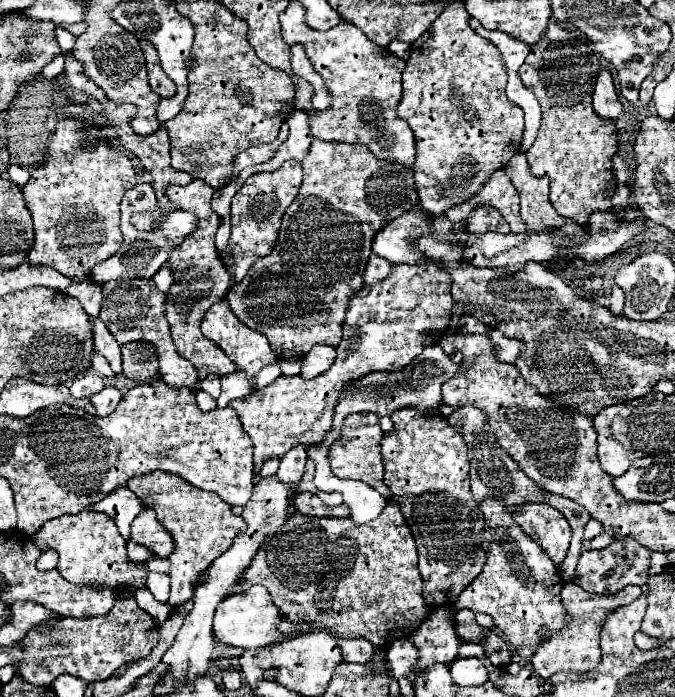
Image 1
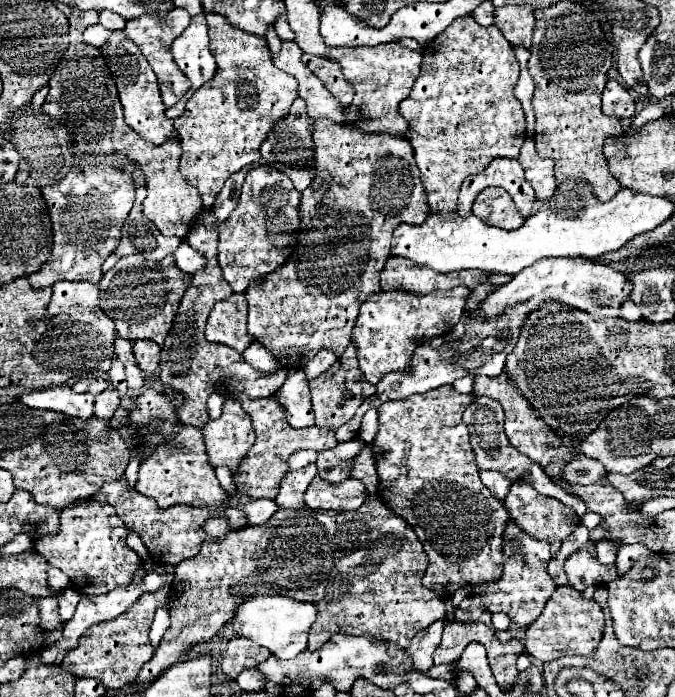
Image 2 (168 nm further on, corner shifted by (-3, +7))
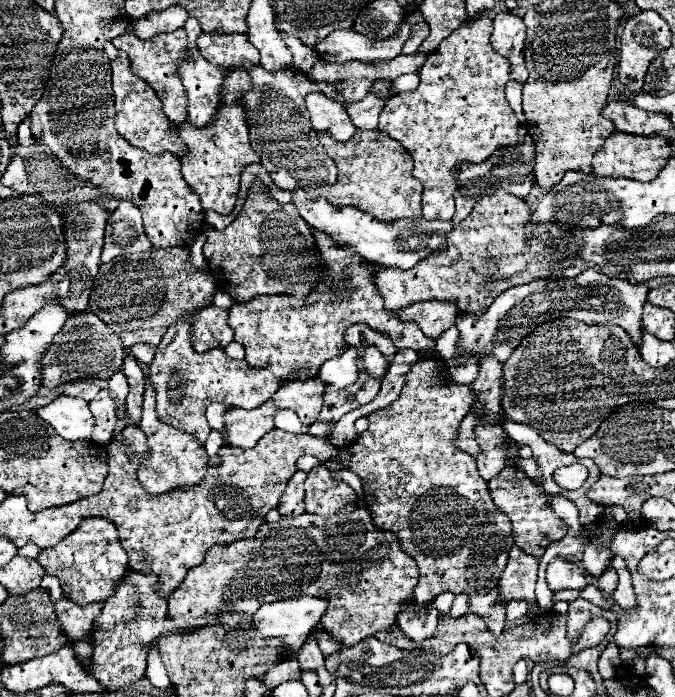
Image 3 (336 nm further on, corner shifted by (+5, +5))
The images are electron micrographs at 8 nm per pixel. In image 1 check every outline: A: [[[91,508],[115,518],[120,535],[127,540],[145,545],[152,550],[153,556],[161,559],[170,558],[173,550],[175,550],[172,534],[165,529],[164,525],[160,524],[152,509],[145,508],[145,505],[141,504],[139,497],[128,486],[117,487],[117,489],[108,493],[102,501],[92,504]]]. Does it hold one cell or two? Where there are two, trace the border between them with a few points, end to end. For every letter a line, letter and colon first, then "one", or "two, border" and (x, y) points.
A: two, border (145, 508), (131, 521), (131, 539)

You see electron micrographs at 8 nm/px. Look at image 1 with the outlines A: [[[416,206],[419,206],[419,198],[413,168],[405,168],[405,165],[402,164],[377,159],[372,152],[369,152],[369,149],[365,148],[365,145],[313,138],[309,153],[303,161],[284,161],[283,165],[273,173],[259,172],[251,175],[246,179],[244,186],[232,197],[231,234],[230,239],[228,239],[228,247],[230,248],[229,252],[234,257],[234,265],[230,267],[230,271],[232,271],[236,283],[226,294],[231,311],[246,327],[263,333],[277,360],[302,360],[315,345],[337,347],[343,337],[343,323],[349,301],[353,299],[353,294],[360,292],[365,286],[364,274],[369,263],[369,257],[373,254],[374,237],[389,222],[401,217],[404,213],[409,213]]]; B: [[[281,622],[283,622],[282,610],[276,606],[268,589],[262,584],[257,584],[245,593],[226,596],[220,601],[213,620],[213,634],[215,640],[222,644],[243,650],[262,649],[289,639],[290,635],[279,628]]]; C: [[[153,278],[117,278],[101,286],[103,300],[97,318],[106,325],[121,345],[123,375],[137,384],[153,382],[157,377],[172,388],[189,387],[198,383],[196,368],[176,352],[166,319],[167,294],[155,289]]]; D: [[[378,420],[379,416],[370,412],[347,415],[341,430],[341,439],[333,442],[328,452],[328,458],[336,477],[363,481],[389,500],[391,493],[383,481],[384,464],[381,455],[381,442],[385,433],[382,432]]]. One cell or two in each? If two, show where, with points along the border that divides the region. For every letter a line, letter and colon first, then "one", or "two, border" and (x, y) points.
A: two, border (300, 162), (301, 183), (295, 197), (283, 212), (273, 248), (258, 258), (236, 283)
B: one
C: two, border (121, 346), (130, 341), (149, 342), (157, 356), (158, 376)
D: one

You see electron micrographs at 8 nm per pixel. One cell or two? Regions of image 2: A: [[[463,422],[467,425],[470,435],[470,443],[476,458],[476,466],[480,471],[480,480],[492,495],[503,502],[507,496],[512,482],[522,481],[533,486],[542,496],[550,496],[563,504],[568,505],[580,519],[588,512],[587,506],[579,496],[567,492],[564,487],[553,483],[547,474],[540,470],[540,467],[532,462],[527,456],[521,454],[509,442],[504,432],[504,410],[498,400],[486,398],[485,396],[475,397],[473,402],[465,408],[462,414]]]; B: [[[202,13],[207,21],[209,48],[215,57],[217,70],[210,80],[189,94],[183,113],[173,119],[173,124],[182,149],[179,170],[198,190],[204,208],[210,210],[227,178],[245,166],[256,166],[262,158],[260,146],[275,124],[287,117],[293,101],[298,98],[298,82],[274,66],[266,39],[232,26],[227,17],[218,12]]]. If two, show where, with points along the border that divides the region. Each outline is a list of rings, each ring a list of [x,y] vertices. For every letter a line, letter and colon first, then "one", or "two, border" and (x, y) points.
A: two, border (480, 472), (483, 470), (495, 470), (511, 482)
B: one

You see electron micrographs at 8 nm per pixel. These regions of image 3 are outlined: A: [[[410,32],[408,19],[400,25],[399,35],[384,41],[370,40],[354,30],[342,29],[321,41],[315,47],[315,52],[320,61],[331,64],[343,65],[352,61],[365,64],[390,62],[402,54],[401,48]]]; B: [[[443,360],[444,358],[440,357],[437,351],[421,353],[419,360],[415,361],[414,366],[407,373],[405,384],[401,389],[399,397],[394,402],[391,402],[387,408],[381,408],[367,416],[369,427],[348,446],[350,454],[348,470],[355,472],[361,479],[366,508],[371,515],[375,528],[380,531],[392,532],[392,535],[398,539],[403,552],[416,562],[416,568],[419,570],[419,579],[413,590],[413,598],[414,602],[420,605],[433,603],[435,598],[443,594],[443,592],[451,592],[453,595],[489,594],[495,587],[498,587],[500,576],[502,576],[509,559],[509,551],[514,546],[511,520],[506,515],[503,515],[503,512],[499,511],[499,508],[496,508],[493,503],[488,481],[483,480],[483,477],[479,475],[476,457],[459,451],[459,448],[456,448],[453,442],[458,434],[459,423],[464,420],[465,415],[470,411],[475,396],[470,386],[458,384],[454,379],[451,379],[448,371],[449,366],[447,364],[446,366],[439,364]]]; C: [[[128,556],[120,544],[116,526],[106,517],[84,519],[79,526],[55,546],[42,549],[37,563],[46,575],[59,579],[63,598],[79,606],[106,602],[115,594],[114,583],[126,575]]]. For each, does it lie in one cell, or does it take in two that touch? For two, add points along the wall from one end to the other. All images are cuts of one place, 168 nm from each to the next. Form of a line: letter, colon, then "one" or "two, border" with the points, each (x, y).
A: one
B: one
C: one

